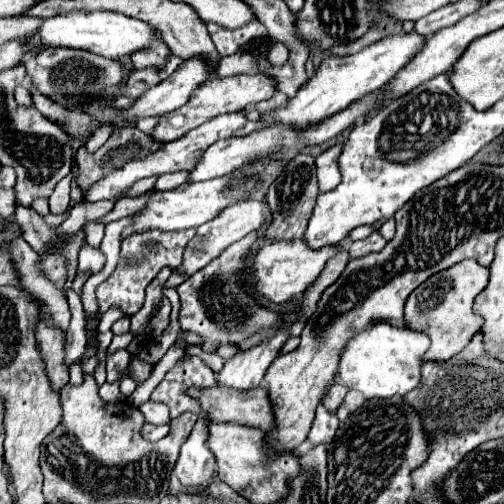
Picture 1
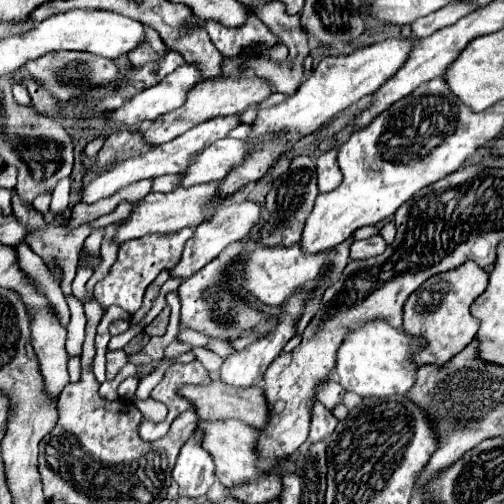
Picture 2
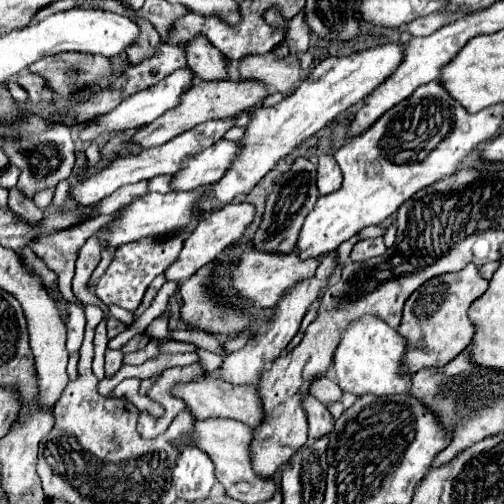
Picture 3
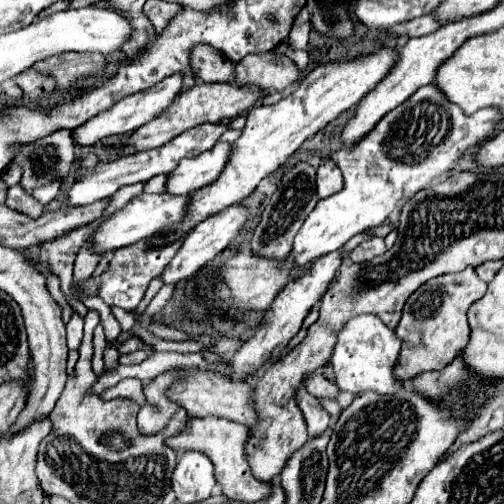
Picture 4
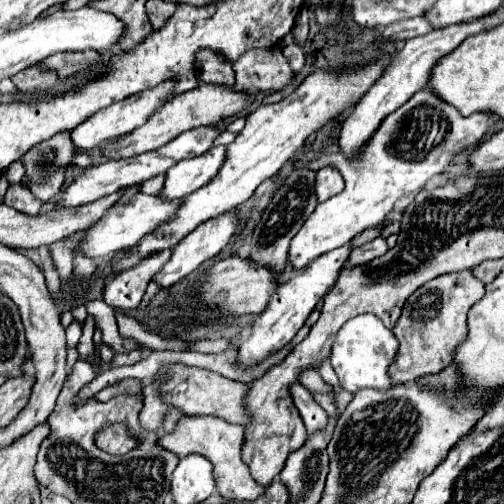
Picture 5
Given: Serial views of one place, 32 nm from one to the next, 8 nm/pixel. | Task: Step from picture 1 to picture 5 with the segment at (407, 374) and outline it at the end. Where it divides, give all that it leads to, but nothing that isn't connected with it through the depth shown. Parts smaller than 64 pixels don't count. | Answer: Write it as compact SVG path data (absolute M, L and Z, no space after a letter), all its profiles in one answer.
M360 314L356 318L348 320L348 324L344 324L340 328L340 332L336 334L336 340L334 340L332 352L330 352L330 362L332 362L334 372L338 374L344 390L348 390L352 394L362 388L386 390L386 388L390 388L388 366L394 360L396 350L398 350L398 340L394 338L392 330L384 328L382 320L378 320L376 316Z

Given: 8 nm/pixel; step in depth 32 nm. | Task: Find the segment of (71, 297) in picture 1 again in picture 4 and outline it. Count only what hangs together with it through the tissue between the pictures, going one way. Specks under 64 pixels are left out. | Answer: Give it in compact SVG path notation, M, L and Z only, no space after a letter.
M72 314L72 320L68 322L66 326L66 332L68 332L68 348L70 350L76 350L80 346L80 340L82 340L82 318L78 314Z

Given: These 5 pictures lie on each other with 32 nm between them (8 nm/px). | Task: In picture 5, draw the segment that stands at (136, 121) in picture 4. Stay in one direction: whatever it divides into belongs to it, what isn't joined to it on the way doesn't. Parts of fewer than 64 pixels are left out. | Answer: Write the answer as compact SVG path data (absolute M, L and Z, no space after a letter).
M166 80L164 84L160 84L160 86L152 88L152 90L146 90L142 94L138 94L138 96L130 96L128 100L116 102L116 104L112 104L108 108L102 108L100 112L96 112L94 116L90 116L82 124L78 124L74 130L70 130L70 140L72 140L74 148L78 148L78 150L94 150L104 140L114 140L118 136L124 136L124 134L132 132L134 128L144 124L144 120L148 120L150 114L154 114L162 104L166 104L174 96L174 86L176 86L174 80Z

